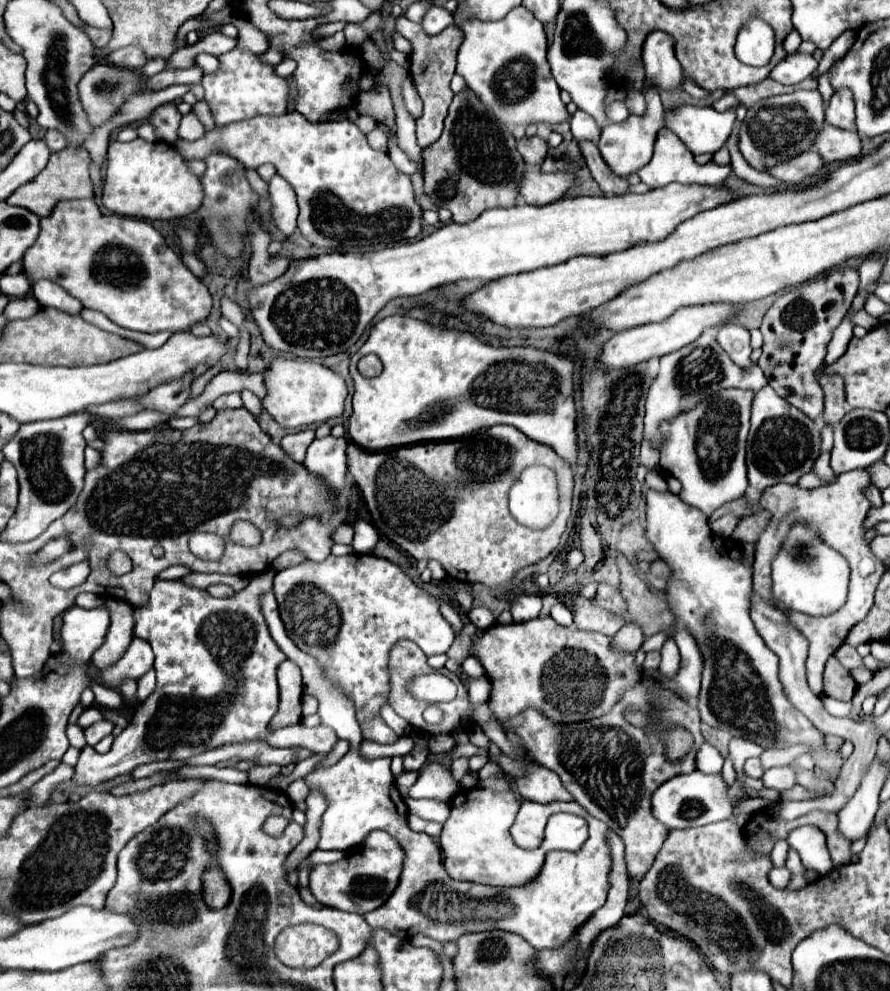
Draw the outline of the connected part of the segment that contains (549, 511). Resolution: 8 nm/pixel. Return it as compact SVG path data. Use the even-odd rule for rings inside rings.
M529 466L512 485L510 513L520 525L530 529L546 529L560 511L558 507L558 481L556 475L543 474L539 466Z

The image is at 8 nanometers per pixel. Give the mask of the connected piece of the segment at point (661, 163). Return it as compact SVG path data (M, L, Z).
M660 129L656 145L654 145L654 155L648 161L648 165L644 165L640 169L640 179L648 185L648 187L664 187L668 183L700 183L700 185L722 185L726 181L726 177L730 175L730 165L716 165L714 161L706 163L706 165L698 165L694 161L694 155L688 151L688 147L670 131L670 129Z

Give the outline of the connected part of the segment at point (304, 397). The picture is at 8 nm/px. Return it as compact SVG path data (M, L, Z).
M276 359L264 371L268 397L262 401L264 409L274 417L282 427L302 427L312 423L324 423L328 419L340 417L344 411L344 399L348 395L346 383L332 369L314 363L314 361L296 361L296 359Z

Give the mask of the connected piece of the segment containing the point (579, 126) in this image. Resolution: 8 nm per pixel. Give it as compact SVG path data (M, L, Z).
M578 109L572 119L570 119L570 125L572 125L572 135L582 141L582 139L588 139L588 141L598 141L600 137L600 131L598 131L598 125L594 121L594 117L590 117L588 113Z

